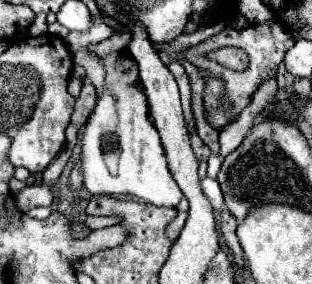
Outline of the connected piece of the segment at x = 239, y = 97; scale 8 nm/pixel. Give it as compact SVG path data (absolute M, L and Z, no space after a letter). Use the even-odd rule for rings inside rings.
M273 19L273 21L269 21L269 23L249 25L247 29L241 29L241 31L231 29L231 27L225 27L221 33L209 37L207 41L203 41L203 43L199 43L199 45L193 45L191 49L187 49L183 57L185 57L189 63L193 63L195 67L209 69L213 75L217 75L217 77L221 77L221 79L225 81L225 99L231 101L233 113L239 115L239 113L247 107L247 103L251 101L251 95L255 93L255 89L257 89L267 77L275 75L275 69L277 69L277 65L283 61L283 55L285 55L287 49L295 43L295 39L293 39L289 33L291 33L291 29L289 29L283 21L279 21L279 19ZM223 47L243 49L243 51L247 53L247 57L249 57L247 69L243 69L243 71L233 71L233 69L227 69L227 67L223 67L223 65L219 65L217 61L213 61L213 59L207 57L207 53L217 51L217 49L223 49Z

